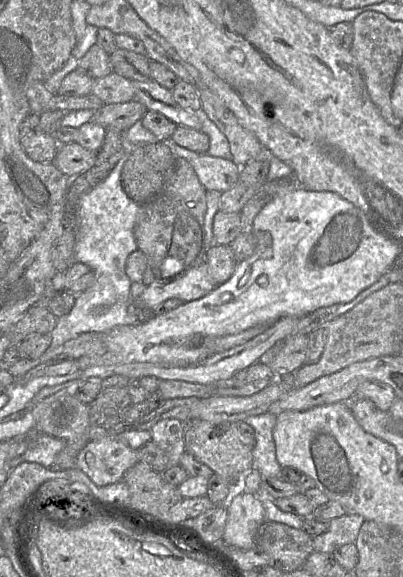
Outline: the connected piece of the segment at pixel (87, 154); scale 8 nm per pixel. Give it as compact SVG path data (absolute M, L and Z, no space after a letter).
M77 142L58 145L53 164L63 174L74 178L89 170L96 161L97 153L85 149Z

